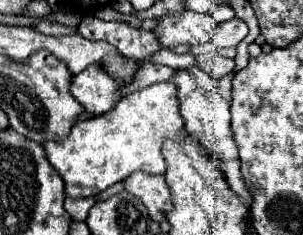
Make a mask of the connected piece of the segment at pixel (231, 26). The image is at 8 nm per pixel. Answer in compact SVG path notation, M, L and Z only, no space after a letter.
M235 17L235 19L225 21L225 23L215 27L213 41L217 47L237 47L245 39L247 33L249 33L247 25Z

